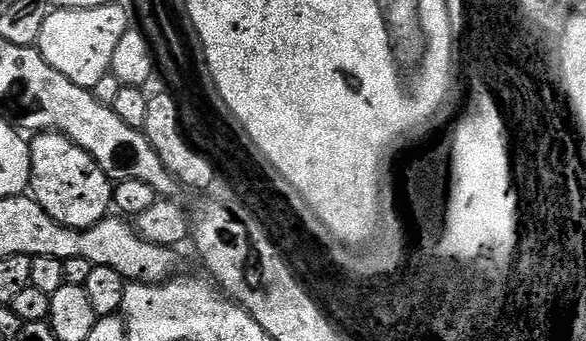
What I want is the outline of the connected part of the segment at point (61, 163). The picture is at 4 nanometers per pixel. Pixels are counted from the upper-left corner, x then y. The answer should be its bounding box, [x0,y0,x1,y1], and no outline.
[29,131,114,231]

